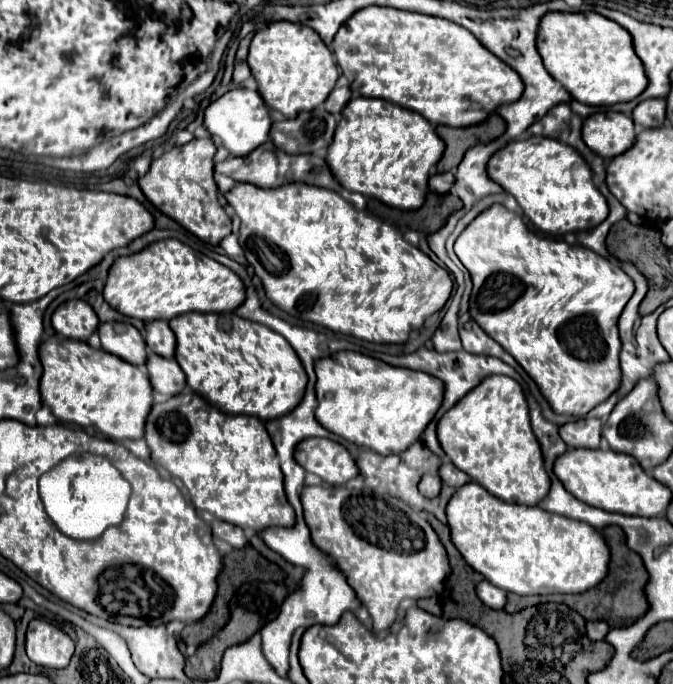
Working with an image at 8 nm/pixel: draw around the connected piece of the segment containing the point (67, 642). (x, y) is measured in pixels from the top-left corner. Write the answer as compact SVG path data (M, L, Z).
M34 618L26 632L26 654L38 666L66 668L74 654L74 642L60 628Z

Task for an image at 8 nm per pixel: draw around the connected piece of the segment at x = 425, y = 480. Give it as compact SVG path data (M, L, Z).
M426 474L426 476L422 476L422 480L418 482L418 492L424 494L426 498L434 498L434 496L438 496L440 486L442 486L442 482L440 482L438 476Z

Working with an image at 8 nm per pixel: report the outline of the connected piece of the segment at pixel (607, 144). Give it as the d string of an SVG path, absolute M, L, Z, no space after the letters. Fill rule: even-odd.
M596 112L584 120L582 136L586 146L610 160L630 148L636 138L634 122L622 112Z

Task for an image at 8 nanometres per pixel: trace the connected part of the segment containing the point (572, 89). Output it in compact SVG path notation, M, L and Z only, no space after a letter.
M548 12L538 26L538 52L546 70L558 80L578 102L588 106L612 106L618 102L630 102L648 86L648 78L640 58L634 52L630 34L626 28L598 12Z

